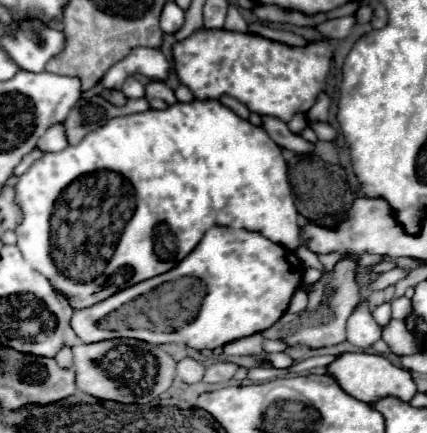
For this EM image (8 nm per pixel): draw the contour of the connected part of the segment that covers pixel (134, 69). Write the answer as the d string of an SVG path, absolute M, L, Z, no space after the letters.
M134 48L126 60L120 60L106 72L102 78L104 88L120 88L126 76L144 74L152 80L164 80L170 74L170 62L162 56L160 50L154 48Z

